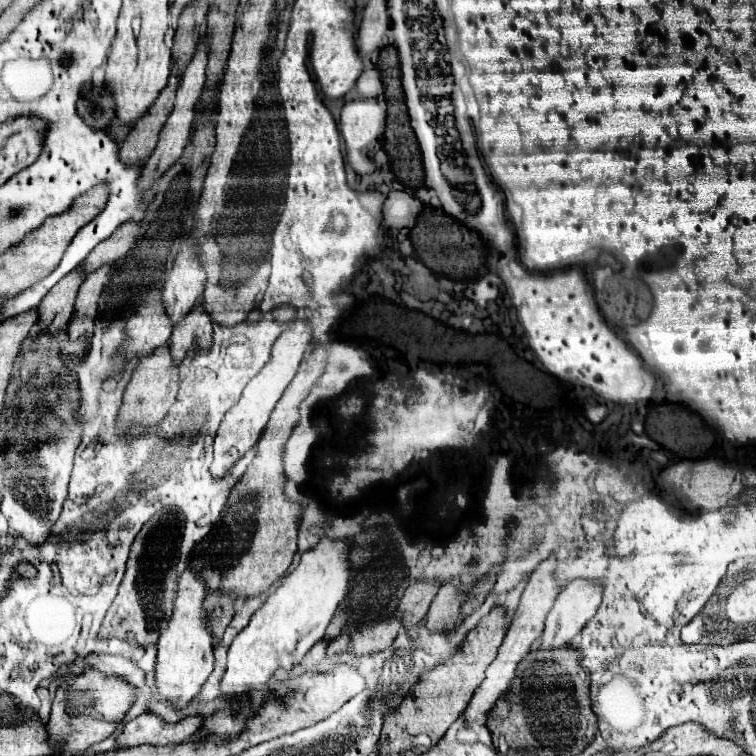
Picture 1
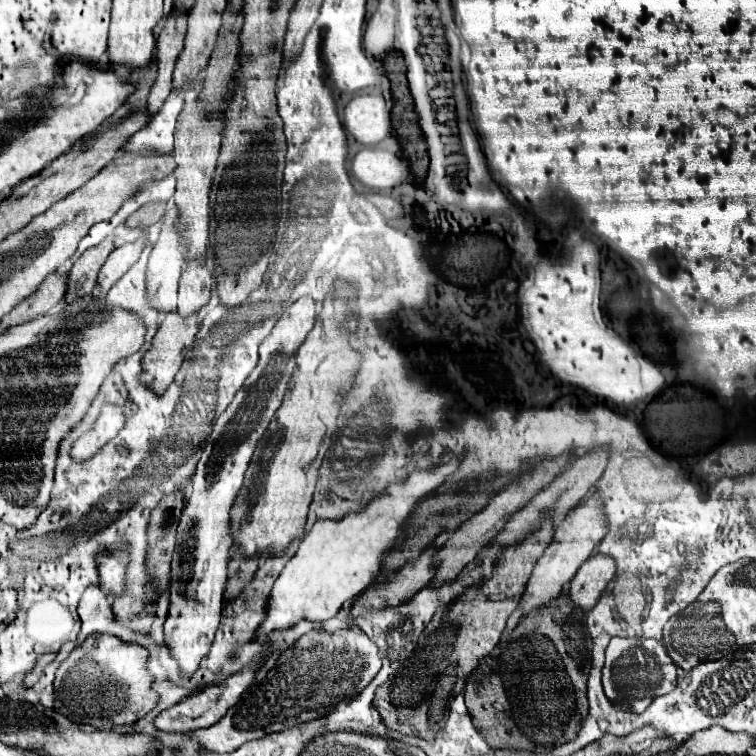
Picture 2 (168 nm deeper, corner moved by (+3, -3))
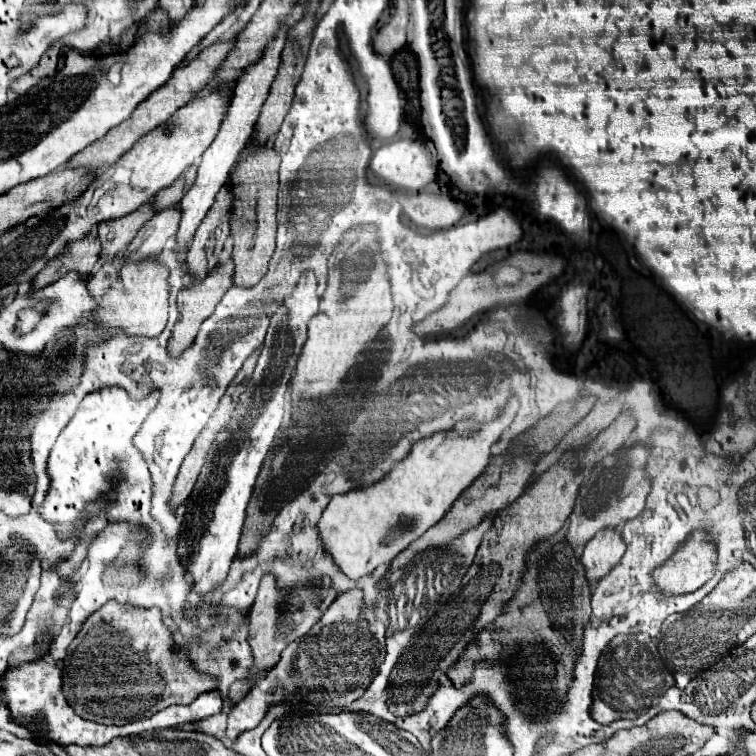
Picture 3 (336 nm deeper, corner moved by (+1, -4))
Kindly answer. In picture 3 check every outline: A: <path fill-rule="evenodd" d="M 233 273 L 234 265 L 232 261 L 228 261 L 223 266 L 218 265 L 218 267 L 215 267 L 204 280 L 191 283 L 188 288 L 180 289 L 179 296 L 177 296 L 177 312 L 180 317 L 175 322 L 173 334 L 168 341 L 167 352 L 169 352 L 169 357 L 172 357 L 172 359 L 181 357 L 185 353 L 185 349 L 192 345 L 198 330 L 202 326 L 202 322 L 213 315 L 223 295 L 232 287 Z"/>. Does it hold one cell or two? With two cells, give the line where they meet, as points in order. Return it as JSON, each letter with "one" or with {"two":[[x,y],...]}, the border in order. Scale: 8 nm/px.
{"A":"one"}

